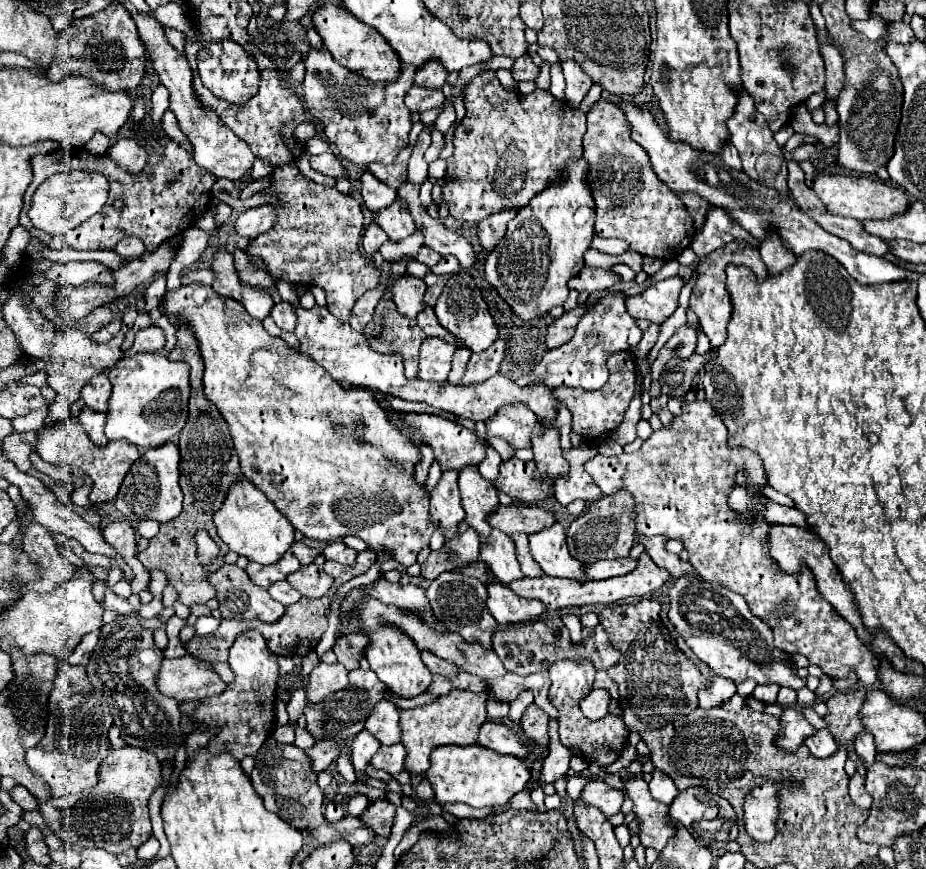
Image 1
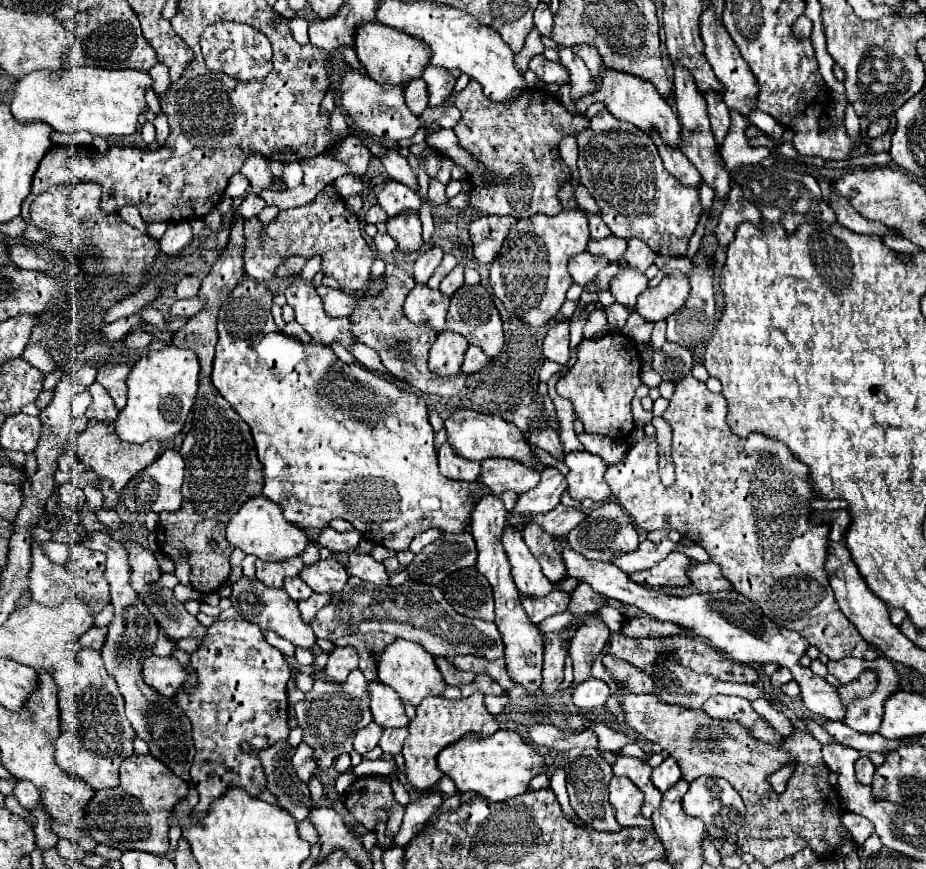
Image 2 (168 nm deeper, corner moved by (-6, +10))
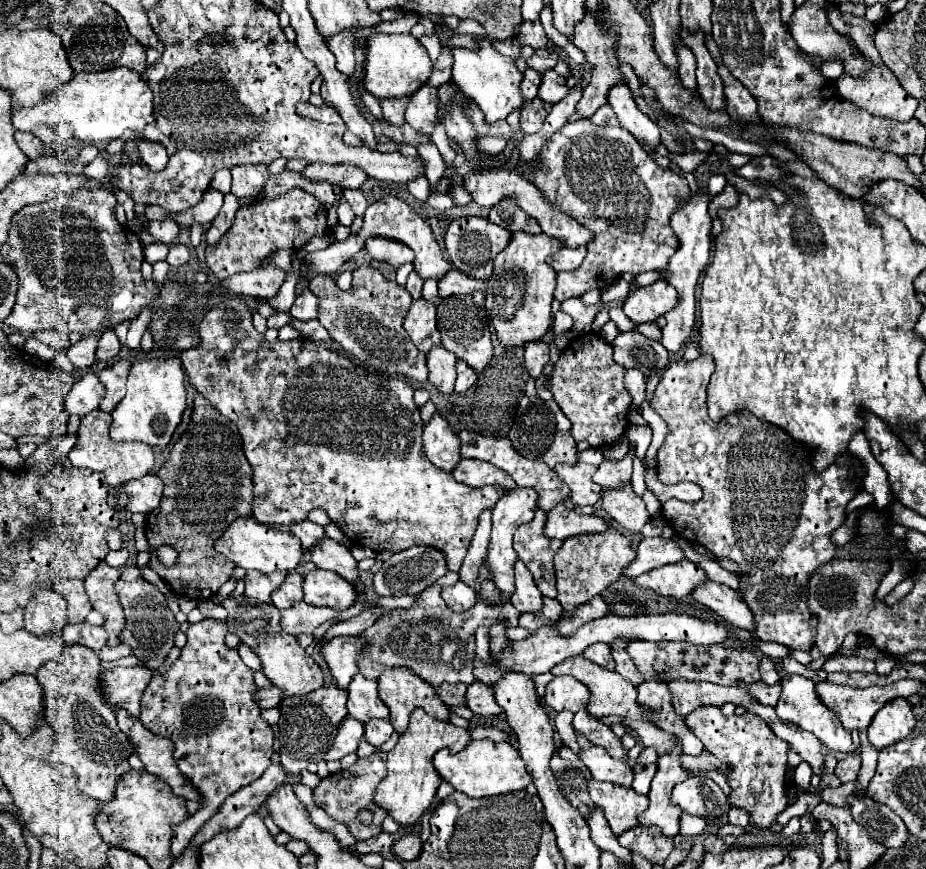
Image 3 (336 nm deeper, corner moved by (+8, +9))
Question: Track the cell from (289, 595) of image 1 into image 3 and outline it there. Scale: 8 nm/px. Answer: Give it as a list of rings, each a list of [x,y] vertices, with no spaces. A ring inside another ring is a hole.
[[[290,573],[286,581],[272,593],[272,603],[278,609],[288,609],[292,603],[302,599],[302,581],[304,577],[298,573]]]

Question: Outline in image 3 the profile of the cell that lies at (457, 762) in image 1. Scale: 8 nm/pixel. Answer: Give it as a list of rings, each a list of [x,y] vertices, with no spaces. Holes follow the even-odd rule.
[[[492,739],[470,741],[468,747],[462,749],[460,753],[440,749],[434,755],[434,767],[444,781],[448,781],[456,791],[462,791],[470,797],[492,797],[500,793],[520,791],[532,781],[532,775],[526,771],[526,765],[518,749],[506,741],[502,743],[494,743]]]

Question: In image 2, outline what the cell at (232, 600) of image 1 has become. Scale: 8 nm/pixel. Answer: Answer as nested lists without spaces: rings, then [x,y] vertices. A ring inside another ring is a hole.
[[[242,576],[242,578],[232,586],[232,596],[230,596],[230,600],[232,600],[234,610],[236,610],[242,618],[246,618],[246,620],[254,622],[256,626],[260,626],[262,632],[272,630],[272,632],[276,632],[278,636],[290,640],[294,646],[302,646],[302,648],[308,648],[308,650],[316,644],[316,636],[314,636],[310,624],[306,624],[306,622],[300,618],[298,604],[296,604],[284,590],[268,588],[268,586],[264,586],[264,584],[258,582],[258,580],[248,580],[246,576]]]

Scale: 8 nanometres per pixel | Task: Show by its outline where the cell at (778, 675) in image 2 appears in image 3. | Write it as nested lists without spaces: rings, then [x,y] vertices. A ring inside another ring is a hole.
[[[762,657],[762,661],[760,661],[760,677],[768,685],[776,685],[780,681],[780,671],[776,669],[776,665],[774,665],[772,659]]]

